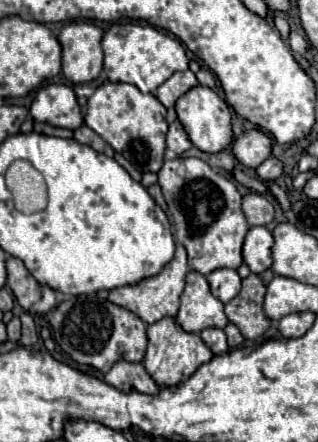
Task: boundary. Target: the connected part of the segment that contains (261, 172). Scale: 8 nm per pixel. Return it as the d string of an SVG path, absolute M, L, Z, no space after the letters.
M270 157L270 159L264 161L256 171L258 171L258 177L260 177L260 179L264 179L264 181L272 181L272 179L282 177L282 173L284 173L284 165L282 165L276 157Z

